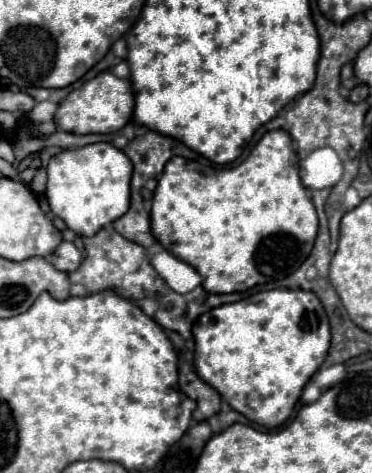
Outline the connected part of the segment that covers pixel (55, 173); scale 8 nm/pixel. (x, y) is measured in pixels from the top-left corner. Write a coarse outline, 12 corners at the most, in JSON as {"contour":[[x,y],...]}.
{"contour":[[109,142],[49,160],[51,212],[95,236],[129,210],[133,164]]}

